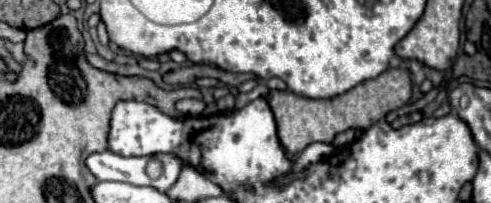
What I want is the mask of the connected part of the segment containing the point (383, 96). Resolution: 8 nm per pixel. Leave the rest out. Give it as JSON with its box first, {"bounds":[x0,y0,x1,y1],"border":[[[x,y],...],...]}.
{"bounds":[267,68,411,154],"border":[[[389,68],[377,78],[369,80],[369,86],[359,84],[351,88],[351,92],[345,92],[343,96],[335,96],[327,100],[311,100],[311,98],[295,96],[289,90],[283,90],[283,92],[275,90],[267,94],[269,106],[277,120],[279,140],[289,154],[297,154],[305,150],[311,142],[333,142],[335,134],[347,128],[367,130],[373,124],[373,116],[375,116],[375,122],[383,120],[389,110],[403,106],[409,98],[411,98],[411,80],[409,80],[409,72],[403,68]]]}

